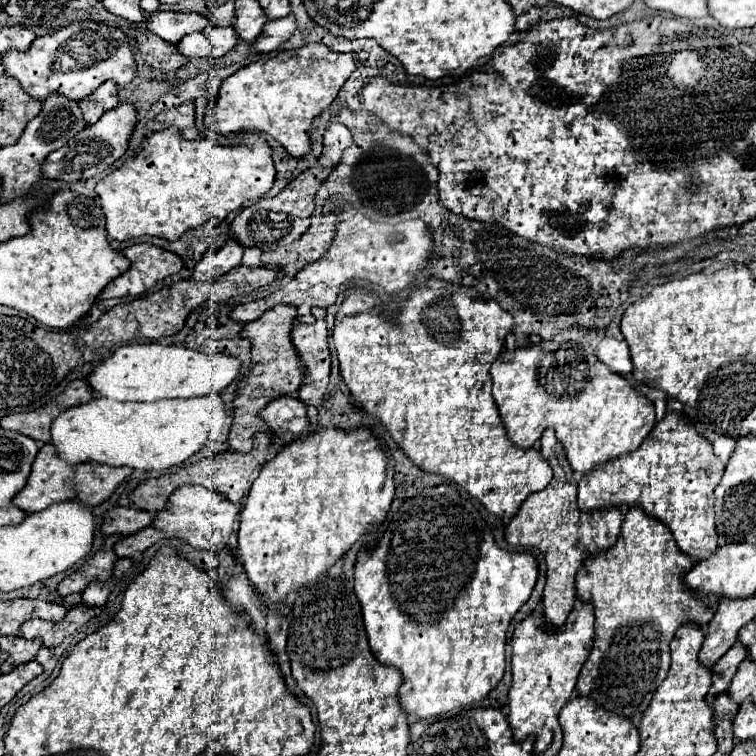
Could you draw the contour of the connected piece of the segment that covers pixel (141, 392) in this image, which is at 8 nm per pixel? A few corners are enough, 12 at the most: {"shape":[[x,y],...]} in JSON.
{"shape":[[118,347],[86,377],[114,401],[222,393],[234,355]]}

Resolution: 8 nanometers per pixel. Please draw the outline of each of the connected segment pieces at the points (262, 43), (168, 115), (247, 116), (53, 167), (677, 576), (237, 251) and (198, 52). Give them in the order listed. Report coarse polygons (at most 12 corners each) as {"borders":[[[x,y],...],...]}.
{"borders":[[[292,15],[268,21],[254,41],[258,53],[270,53],[286,43],[296,23]],[[194,103],[164,109],[156,121],[178,127],[184,139],[200,137],[194,127]],[[322,43],[224,79],[212,129],[292,157],[358,65]],[[132,105],[106,111],[42,163],[72,183],[104,173],[128,149]],[[630,507],[616,543],[586,557],[594,605],[578,695],[640,719],[682,623],[716,595],[694,561]],[[228,239],[194,267],[192,279],[212,281],[240,265],[244,247]],[[196,31],[176,45],[188,59],[212,57],[210,39]]]}

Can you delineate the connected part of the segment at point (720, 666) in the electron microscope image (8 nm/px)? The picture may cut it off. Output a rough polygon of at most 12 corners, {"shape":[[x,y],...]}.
{"shape":[[740,641],[714,663],[712,687],[712,703],[728,689],[738,665],[748,655]]}

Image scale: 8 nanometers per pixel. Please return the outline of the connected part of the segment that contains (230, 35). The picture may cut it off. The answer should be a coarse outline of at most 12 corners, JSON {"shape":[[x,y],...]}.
{"shape":[[220,27],[218,57],[238,43],[232,27]]}

